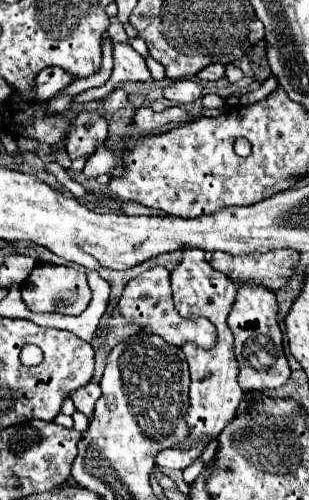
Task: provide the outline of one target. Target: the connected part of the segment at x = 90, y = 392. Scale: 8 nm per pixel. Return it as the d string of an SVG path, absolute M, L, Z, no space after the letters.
M89 382L83 388L69 392L69 398L75 402L75 408L79 412L83 412L87 418L93 418L93 406L99 396L101 396L101 388L95 382Z

